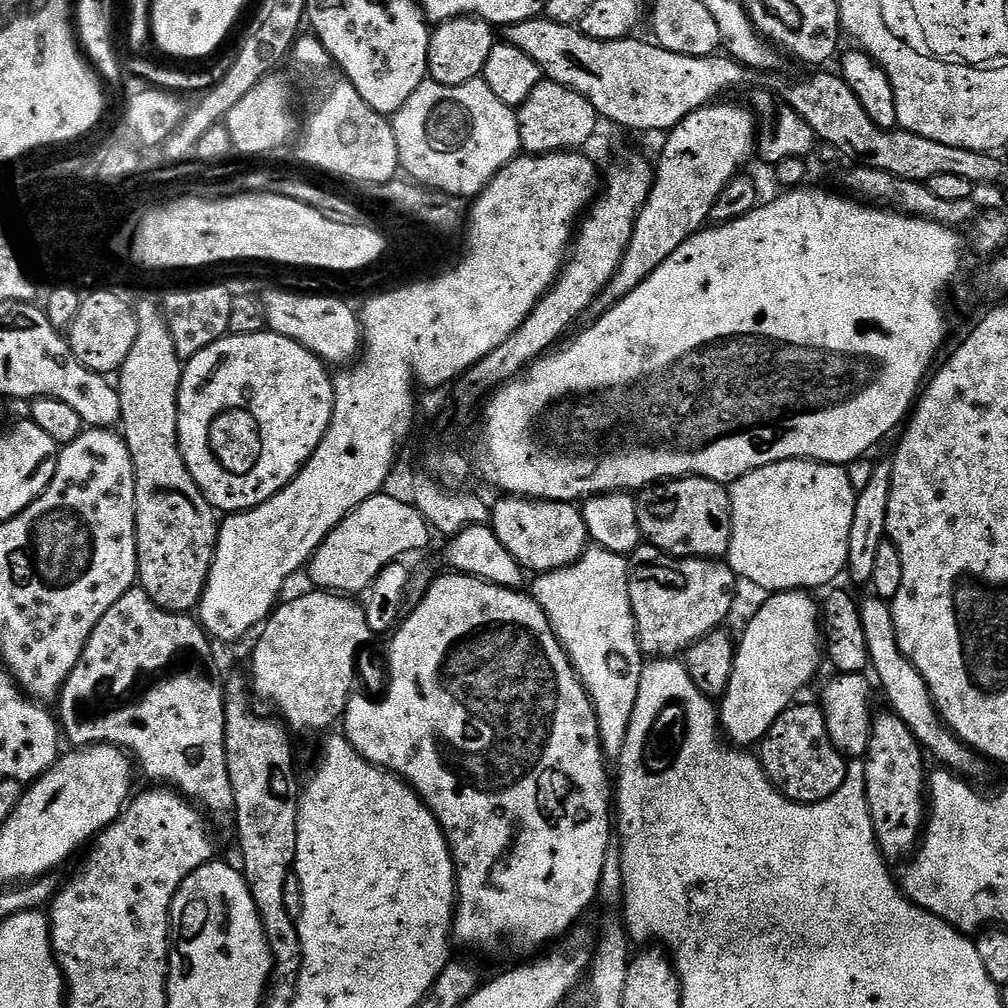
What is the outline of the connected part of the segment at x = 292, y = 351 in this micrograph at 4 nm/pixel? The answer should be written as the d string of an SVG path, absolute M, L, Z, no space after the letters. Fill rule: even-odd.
M250 330L244 336L229 334L224 339L206 346L206 350L202 350L202 354L194 354L194 358L183 365L180 377L180 397L178 398L180 453L194 482L200 487L200 493L207 498L213 508L224 514L247 512L249 508L257 508L259 504L266 502L274 494L283 490L314 454L318 442L322 442L322 438L330 426L330 418L334 410L336 390L330 372L328 376L327 370L329 371L329 369L326 367L325 361L321 360L319 356L315 356L310 350L306 350L306 346L302 346L282 334L271 330L263 331Z

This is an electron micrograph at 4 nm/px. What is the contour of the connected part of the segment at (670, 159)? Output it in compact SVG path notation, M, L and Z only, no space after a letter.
M713 102L697 112L690 113L681 124L677 124L667 133L668 141L665 142L664 149L660 152L660 164L658 160L655 165L648 201L638 214L620 268L614 274L614 278L610 278L608 285L601 290L599 298L592 304L590 312L591 315L594 314L593 317L603 316L619 300L629 296L642 282L646 282L646 278L650 278L650 274L654 274L654 270L658 270L658 266L662 266L662 262L666 262L666 258L670 258L670 254L674 254L674 250L678 250L678 246L682 246L682 242L686 242L695 232L701 231L709 223L708 215L718 194L722 194L724 187L743 169L740 167L748 159L753 159L758 139L757 117L749 109L748 113L746 109L739 108L736 104L720 103Z

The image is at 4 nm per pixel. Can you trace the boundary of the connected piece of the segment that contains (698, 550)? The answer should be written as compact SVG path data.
M701 476L669 478L636 496L641 537L667 556L694 560L727 557L732 537L732 498L723 484Z

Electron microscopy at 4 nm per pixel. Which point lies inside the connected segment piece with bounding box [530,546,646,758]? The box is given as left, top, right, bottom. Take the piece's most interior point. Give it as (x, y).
(588, 604)

